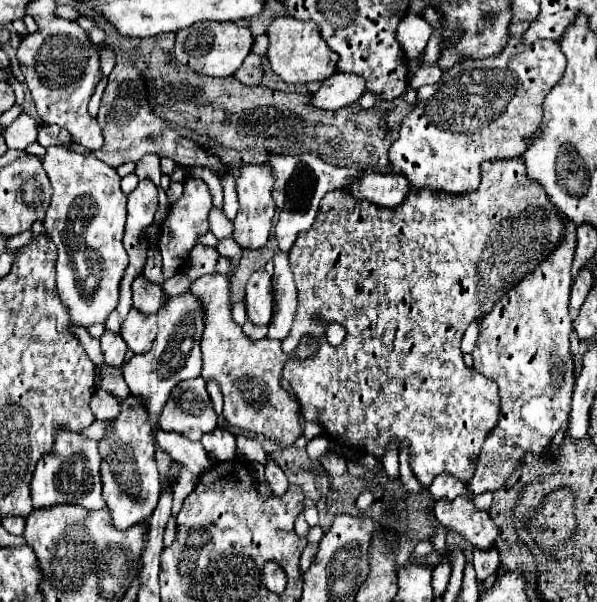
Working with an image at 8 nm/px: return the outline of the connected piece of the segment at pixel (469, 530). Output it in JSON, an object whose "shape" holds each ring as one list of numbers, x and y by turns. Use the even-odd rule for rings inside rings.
{"shape":[[458,496,454,500,438,500,434,506,434,514,438,522,450,530,460,532,472,546,480,550,488,550,494,546,498,528,488,516,474,506,472,498]]}

